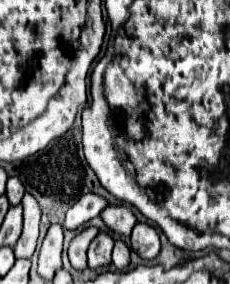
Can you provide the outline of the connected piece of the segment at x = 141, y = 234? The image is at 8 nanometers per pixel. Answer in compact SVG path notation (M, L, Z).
M136 223L130 235L130 245L142 259L154 259L160 251L158 231L148 223Z

